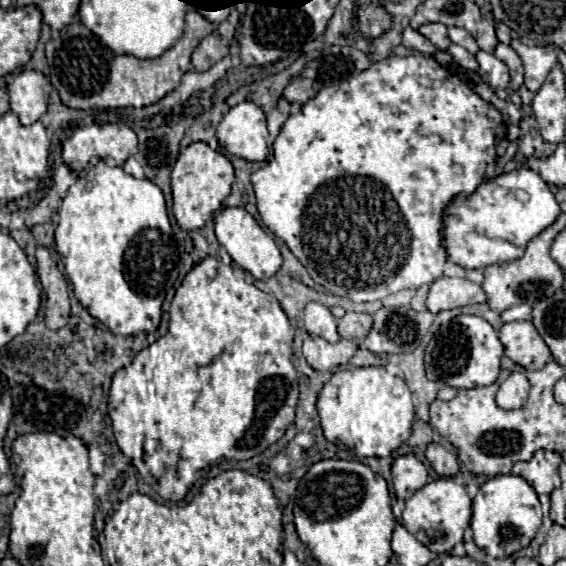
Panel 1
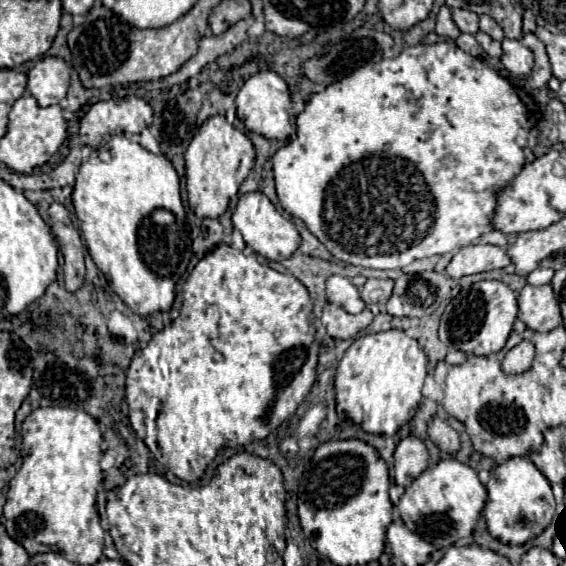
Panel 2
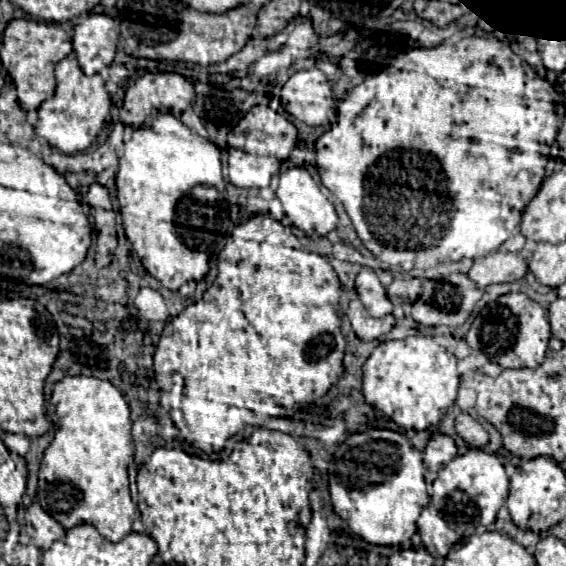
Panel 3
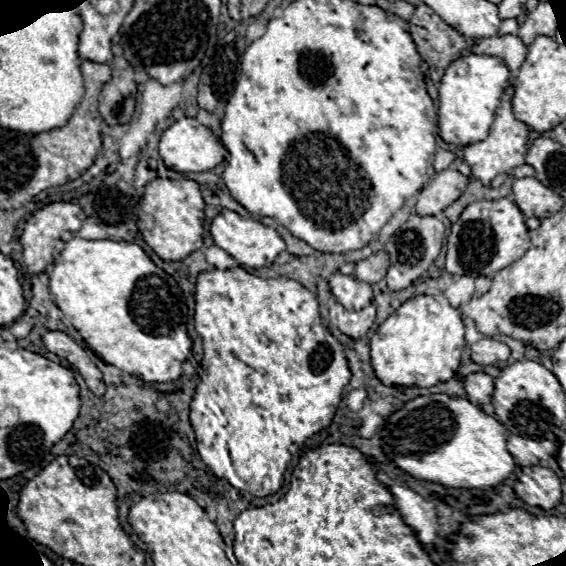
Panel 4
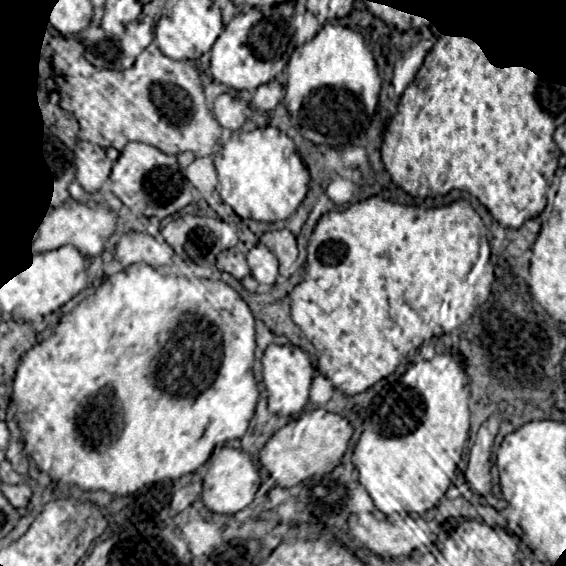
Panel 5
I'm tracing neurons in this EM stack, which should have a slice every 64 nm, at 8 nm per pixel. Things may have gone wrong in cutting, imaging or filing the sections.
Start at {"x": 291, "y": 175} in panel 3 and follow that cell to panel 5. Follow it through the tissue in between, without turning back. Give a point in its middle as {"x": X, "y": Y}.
{"x": 287, "y": 370}

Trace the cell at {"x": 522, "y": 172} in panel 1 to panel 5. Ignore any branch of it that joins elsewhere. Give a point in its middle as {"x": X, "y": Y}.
{"x": 38, "y": 284}

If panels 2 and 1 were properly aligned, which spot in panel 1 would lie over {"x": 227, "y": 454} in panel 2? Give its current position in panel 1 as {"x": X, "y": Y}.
{"x": 213, "y": 472}

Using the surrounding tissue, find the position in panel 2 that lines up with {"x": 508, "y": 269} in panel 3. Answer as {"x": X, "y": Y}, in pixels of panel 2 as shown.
{"x": 485, "y": 259}

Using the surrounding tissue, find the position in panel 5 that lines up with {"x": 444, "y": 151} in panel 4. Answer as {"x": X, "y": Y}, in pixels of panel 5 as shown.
{"x": 103, "y": 271}

